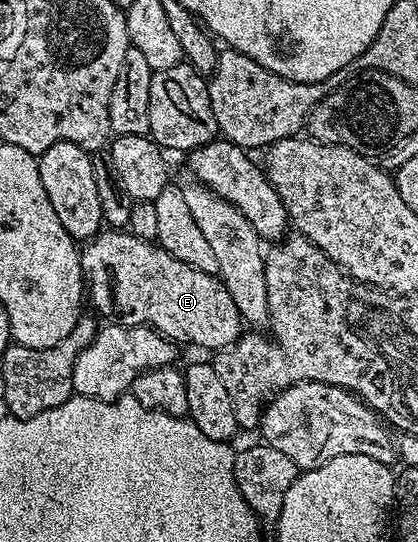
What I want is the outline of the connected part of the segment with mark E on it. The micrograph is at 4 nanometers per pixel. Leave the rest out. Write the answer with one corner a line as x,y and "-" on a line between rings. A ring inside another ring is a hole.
103,231
90,238
81,246
80,256
82,258
82,280
85,288
88,290
88,297
94,300
94,305
100,312
106,313
110,309
110,301
114,301
114,305
118,308
117,320
124,325
148,325
152,329
157,329
164,337
169,337
175,343
183,343
182,341
191,341
194,345
199,345
202,349
214,349
213,351
221,351
229,349
244,332
244,322
240,315
240,311
236,309
236,304
232,301
232,296
225,289
225,285
213,273
205,273
204,271
196,271
196,267
188,267
188,263
180,263
180,259
176,259
172,255
168,255
168,251
164,251
161,245
153,241
145,241
140,239
129,231

